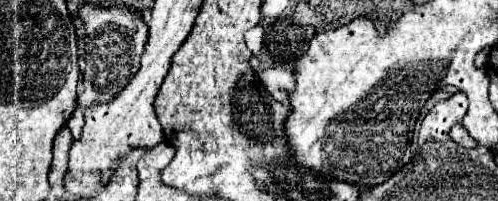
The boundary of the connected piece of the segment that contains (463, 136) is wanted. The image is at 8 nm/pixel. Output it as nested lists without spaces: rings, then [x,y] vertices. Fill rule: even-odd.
[[[455,124],[455,126],[451,128],[451,138],[453,138],[457,144],[461,144],[463,148],[475,148],[475,146],[477,146],[477,142],[469,136],[469,132],[467,132],[461,124]]]

